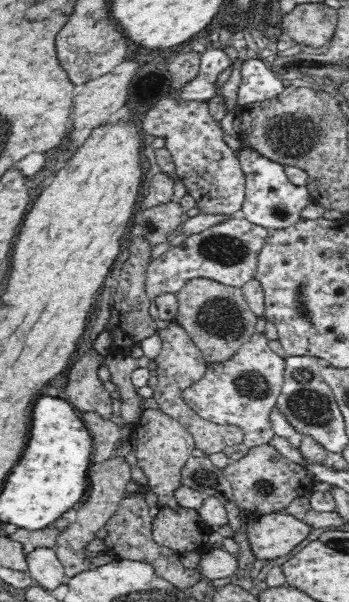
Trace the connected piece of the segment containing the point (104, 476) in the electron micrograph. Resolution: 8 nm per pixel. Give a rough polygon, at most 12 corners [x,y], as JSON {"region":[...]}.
{"region":[[114,455],[87,475],[86,495],[54,550],[67,579],[90,567],[85,545],[118,509],[132,483]]}

